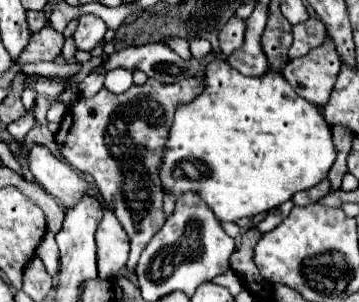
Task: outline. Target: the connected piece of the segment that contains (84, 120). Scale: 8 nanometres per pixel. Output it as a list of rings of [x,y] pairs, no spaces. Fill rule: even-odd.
[[[197,78],[181,80],[177,84],[147,80],[147,84],[131,86],[123,94],[111,94],[103,88],[93,98],[79,98],[79,102],[69,108],[55,134],[63,158],[73,168],[89,172],[95,178],[105,204],[109,204],[129,234],[129,272],[135,272],[139,254],[165,224],[159,168],[175,110],[181,104],[189,104],[201,90],[203,84],[199,84]]]

